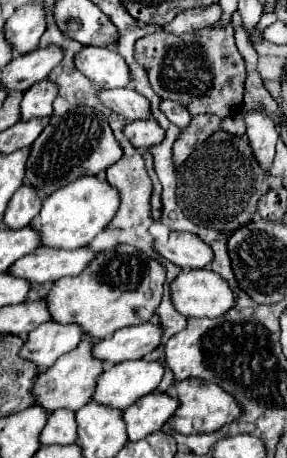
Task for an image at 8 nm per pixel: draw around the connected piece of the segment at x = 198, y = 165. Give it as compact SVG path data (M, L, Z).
M220 130L202 142L176 170L176 206L196 226L222 234L232 234L248 224L254 218L256 202L268 188L268 174L258 170L258 162L254 162L254 154L250 154L248 138L230 136Z

